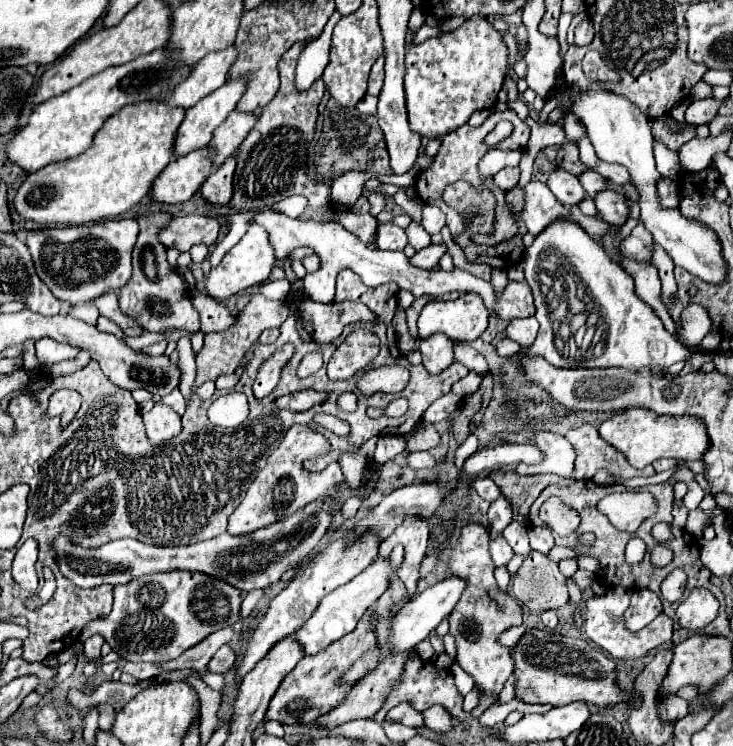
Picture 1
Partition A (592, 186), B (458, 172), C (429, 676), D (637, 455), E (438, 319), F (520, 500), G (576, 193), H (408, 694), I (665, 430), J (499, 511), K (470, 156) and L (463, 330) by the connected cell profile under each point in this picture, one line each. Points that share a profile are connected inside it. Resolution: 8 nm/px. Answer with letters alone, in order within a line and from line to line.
A
B K
C H
D I
E L
F
G
J

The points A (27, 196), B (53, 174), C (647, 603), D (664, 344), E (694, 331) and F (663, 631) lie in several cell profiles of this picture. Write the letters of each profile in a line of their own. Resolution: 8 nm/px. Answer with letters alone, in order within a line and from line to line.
A B
C
D
E
F

